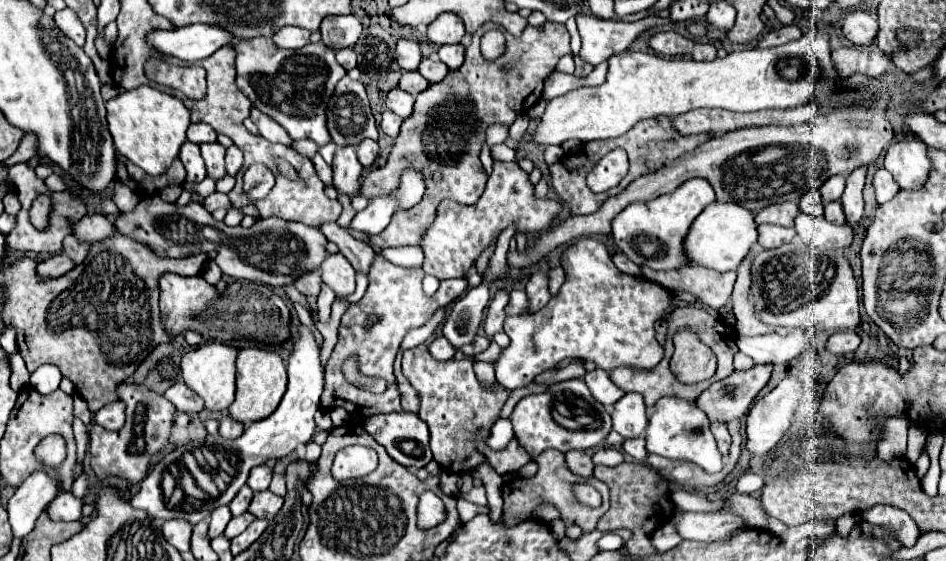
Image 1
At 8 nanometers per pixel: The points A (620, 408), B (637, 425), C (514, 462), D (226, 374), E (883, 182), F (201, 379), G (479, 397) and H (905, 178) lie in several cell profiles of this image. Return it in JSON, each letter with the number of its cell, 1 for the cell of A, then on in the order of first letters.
{"A":1,"B":1,"C":2,"D":3,"E":4,"F":3,"G":2,"H":5}

